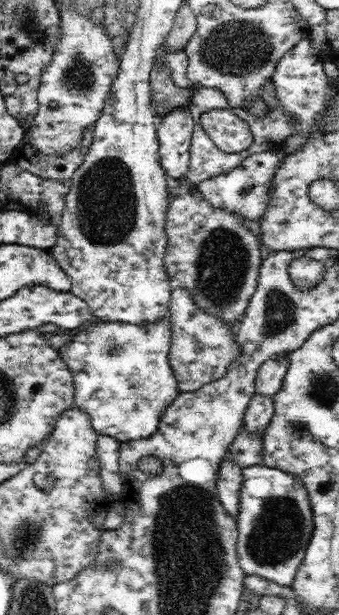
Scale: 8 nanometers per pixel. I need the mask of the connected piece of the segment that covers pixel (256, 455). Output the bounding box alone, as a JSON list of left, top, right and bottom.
[228,425,263,469]

